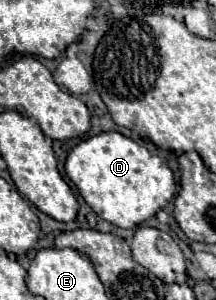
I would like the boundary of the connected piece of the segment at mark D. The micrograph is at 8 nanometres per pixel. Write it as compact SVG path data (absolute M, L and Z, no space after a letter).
M116 131L100 133L78 143L68 153L64 171L98 217L124 229L138 227L154 217L176 193L174 173L166 161Z

